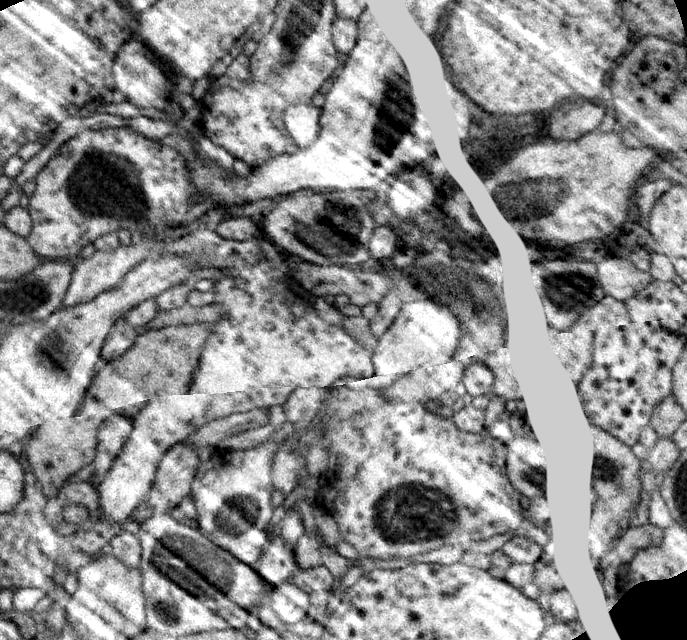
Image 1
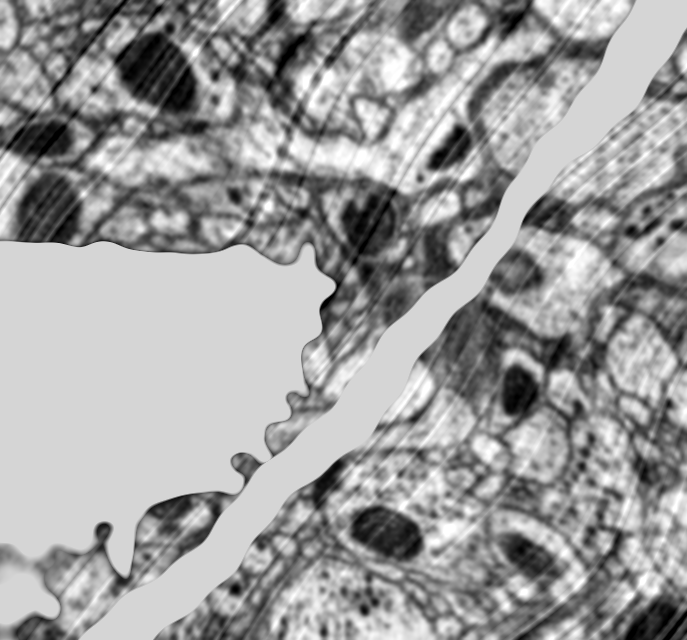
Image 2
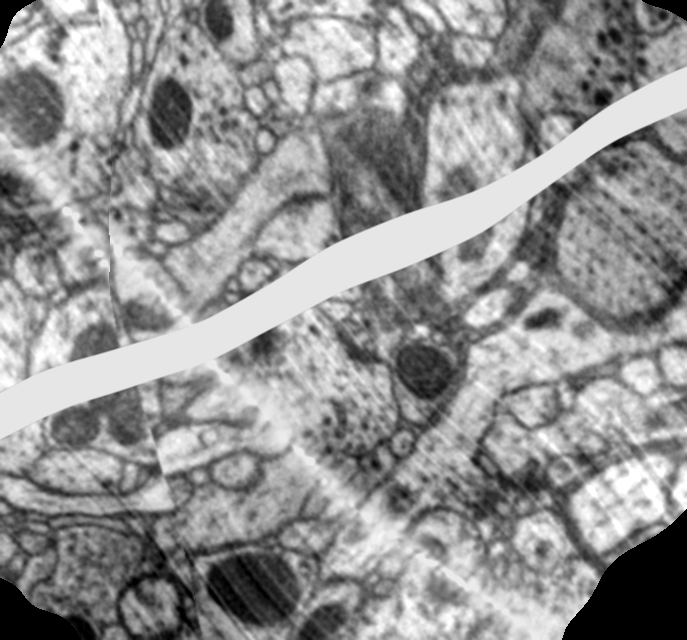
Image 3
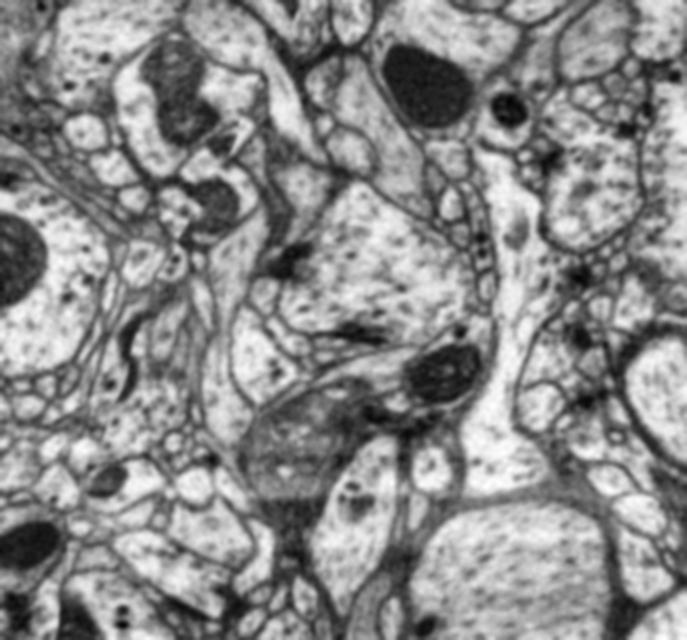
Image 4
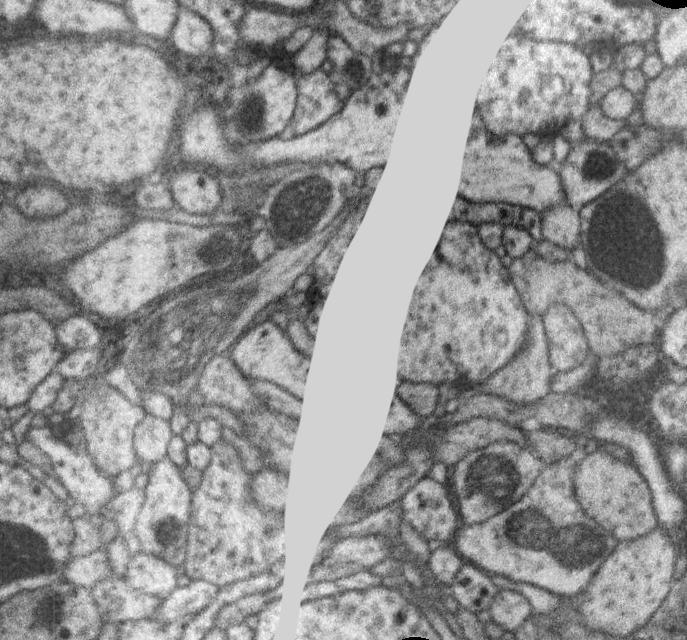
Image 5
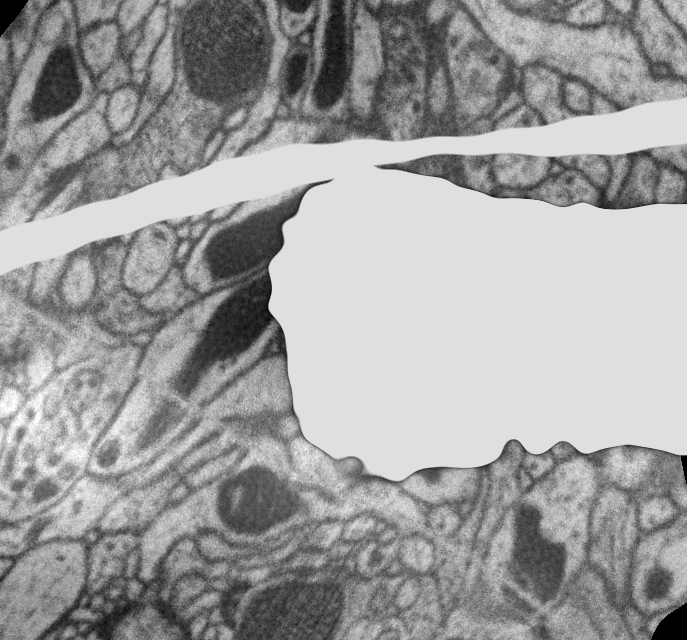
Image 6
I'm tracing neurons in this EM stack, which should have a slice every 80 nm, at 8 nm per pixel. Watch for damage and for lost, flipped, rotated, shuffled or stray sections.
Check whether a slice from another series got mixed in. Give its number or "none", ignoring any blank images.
6

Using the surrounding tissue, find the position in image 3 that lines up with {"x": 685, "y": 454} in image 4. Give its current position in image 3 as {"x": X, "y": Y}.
{"x": 686, "y": 450}

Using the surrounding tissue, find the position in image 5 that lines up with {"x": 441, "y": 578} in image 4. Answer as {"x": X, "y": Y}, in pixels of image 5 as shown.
{"x": 89, "y": 156}

